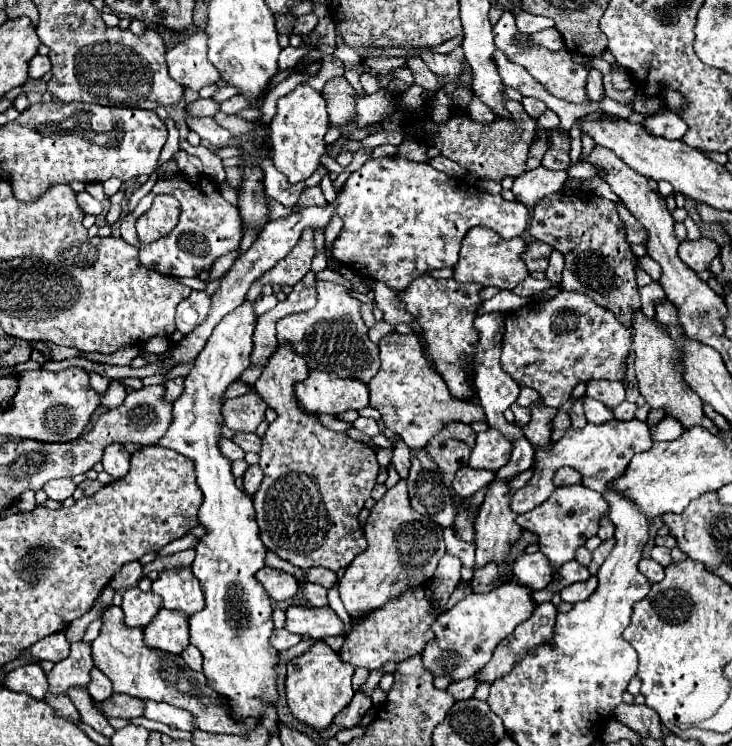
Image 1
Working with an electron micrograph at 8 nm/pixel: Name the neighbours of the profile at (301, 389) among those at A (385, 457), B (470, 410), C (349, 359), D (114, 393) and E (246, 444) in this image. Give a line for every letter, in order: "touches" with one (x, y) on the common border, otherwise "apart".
A: apart
B: touches (368, 394)
C: touches (339, 376)
D: apart
E: apart

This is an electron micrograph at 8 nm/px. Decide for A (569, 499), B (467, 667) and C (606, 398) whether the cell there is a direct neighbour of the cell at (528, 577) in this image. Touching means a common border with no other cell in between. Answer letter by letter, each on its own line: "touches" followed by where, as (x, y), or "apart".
A: touches (548, 562)
B: touches (523, 585)
C: apart

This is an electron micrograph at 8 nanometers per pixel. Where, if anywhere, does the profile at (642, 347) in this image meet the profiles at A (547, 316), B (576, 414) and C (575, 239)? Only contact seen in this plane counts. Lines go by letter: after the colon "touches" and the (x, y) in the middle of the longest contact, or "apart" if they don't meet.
A: touches (631, 337)
B: apart
C: touches (634, 317)

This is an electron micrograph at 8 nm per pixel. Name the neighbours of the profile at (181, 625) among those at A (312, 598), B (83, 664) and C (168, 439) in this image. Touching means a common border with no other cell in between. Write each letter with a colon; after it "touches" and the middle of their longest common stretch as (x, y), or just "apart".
A: apart
B: apart
C: touches (188, 630)

